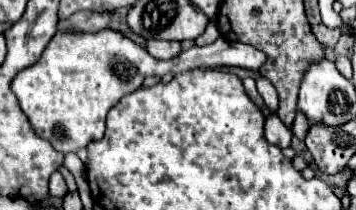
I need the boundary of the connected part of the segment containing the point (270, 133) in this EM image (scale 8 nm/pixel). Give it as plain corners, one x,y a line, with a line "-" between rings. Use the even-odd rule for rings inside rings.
271,114
267,120
265,120
265,138
269,144
275,144
279,148
287,148
291,144
291,130
275,116

